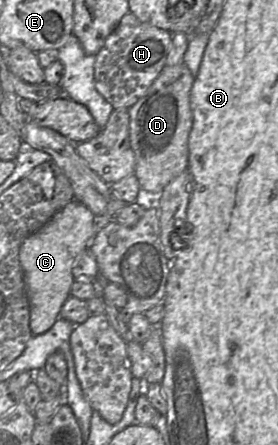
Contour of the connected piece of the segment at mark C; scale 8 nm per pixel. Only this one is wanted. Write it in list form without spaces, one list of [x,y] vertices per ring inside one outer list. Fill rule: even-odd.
[[[73,199],[39,230],[27,237],[19,249],[19,261],[30,307],[29,326],[33,335],[48,331],[59,318],[74,282],[72,269],[79,254],[95,236],[95,215]]]

